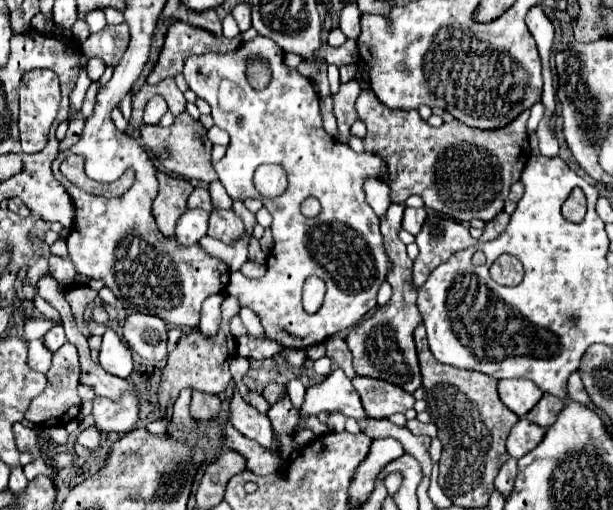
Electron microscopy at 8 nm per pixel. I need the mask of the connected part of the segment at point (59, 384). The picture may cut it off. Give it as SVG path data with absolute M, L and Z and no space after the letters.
M66 342L52 358L52 368L46 374L48 384L42 390L42 394L38 394L28 410L26 410L26 420L30 420L36 426L44 426L44 424L52 424L52 420L56 420L56 424L68 424L70 420L74 420L80 412L82 400L78 396L78 384L80 384L80 364L78 364L78 352L76 346L72 346L70 342Z

